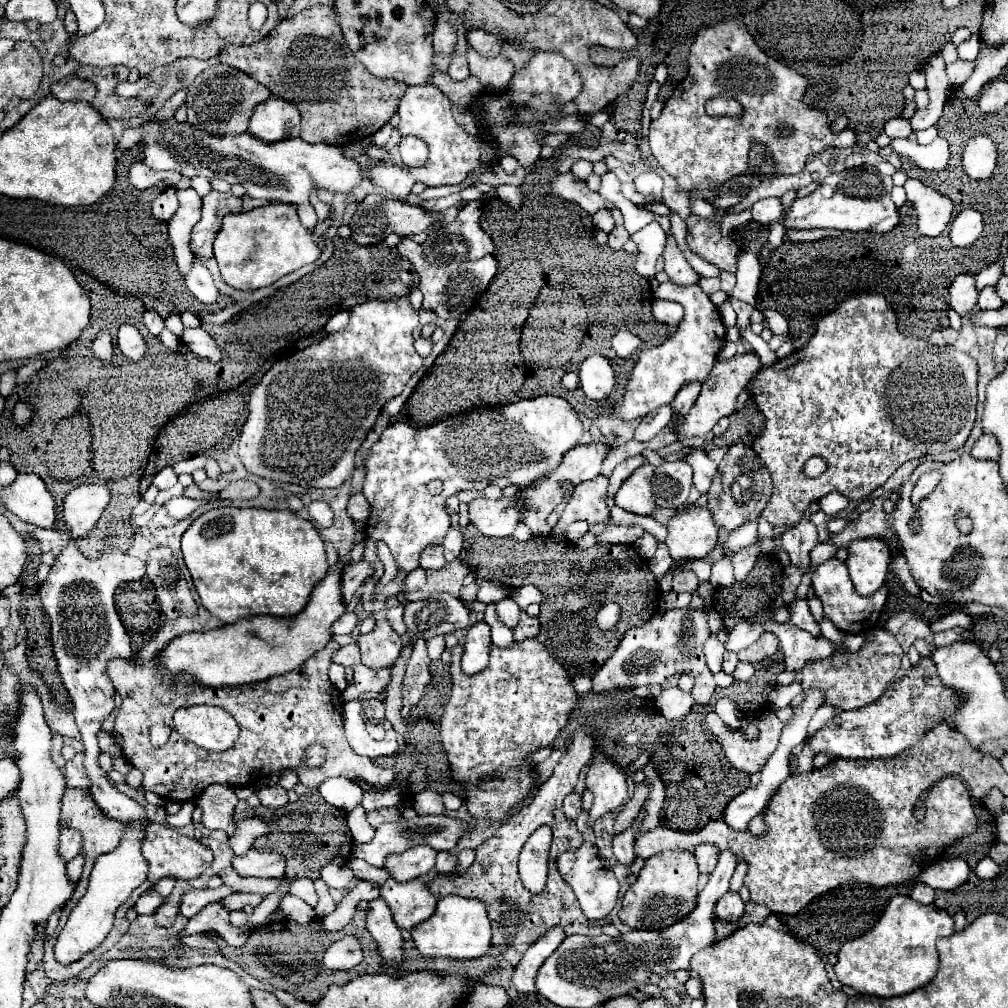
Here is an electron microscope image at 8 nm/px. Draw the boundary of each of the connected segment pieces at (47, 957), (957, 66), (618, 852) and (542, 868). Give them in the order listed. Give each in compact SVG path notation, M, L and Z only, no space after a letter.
M60 916L60 922L58 922L58 928L54 930L52 936L46 938L44 942L44 974L46 978L50 978L52 982L66 982L70 980L70 976L78 976L90 962L88 960L82 960L78 964L70 964L70 966L62 966L54 960L54 954L52 954L52 948L54 948L54 942L56 942L56 936L60 934L62 926L64 926L64 920L68 916Z
M958 60L946 68L950 84L954 84L954 86L964 84L968 80L968 76L972 74L972 70L974 70L974 62L964 62L964 60Z
M640 818L620 836L614 836L614 856L620 864L632 866L636 854L634 854L634 838L636 838L636 828L640 826Z
M541 826L530 836L530 840L524 844L519 855L520 880L524 888L532 894L540 894L545 888L546 874L548 874L548 848L551 841L551 828Z

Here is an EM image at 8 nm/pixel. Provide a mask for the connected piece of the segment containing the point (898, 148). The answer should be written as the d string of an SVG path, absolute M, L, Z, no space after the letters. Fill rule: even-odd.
M941 137L927 145L912 142L908 138L896 138L896 140L890 140L890 146L894 148L894 152L910 158L923 169L943 170L950 159L949 144Z

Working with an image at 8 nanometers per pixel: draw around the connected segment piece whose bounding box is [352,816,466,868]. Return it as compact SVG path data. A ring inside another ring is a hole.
M416 816L412 820L400 818L396 824L382 824L380 828L376 828L376 834L368 844L354 844L352 856L370 862L376 868L384 868L384 860L390 854L400 854L412 846L418 846L418 844L428 844L438 852L452 850L454 844L458 842L458 838L464 834L466 834L466 824L460 820L448 818L448 816Z

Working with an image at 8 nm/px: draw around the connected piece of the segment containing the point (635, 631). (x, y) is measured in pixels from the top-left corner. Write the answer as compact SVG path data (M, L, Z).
M682 608L668 610L652 616L644 626L630 628L622 638L616 652L606 660L606 664L594 674L594 692L604 694L614 688L636 688L648 684L664 686L672 674L690 672L696 680L692 696L698 704L708 704L716 690L712 672L704 662L702 646L710 636L708 630L708 608Z

